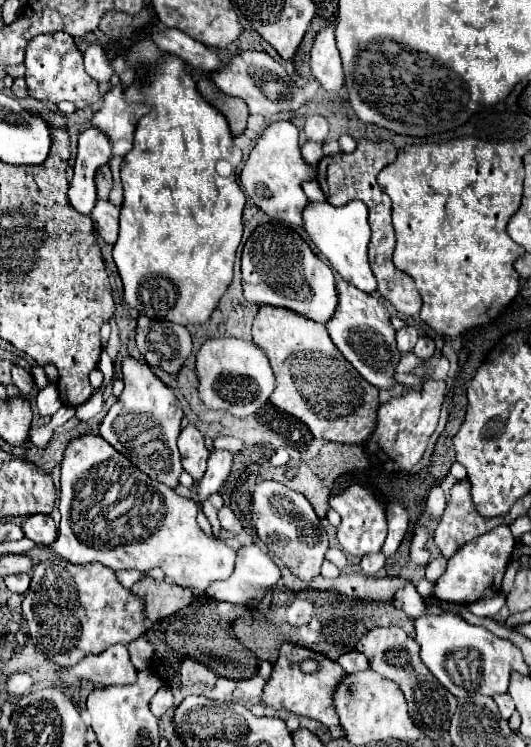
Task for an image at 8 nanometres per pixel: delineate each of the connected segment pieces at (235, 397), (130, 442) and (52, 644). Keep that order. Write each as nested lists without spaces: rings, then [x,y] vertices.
[[[212,338],[206,340],[196,354],[198,396],[204,406],[212,410],[230,412],[234,418],[246,418],[256,414],[274,392],[274,372],[266,360],[266,354],[254,342],[240,338]]]
[[[124,358],[122,374],[124,392],[102,420],[100,436],[110,442],[110,446],[114,446],[120,454],[124,454],[148,478],[158,480],[160,484],[166,484],[174,490],[182,474],[180,452],[176,446],[176,438],[180,434],[182,406],[178,404],[174,392],[150,372],[150,366],[144,360]]]
[[[62,558],[38,562],[22,600],[22,612],[36,648],[62,668],[76,666],[88,654],[102,654],[112,644],[130,644],[146,634],[142,600],[122,588],[110,568],[98,564],[76,566]]]

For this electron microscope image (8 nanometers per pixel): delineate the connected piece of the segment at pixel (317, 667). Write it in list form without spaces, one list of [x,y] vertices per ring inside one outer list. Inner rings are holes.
[[[292,642],[282,644],[280,648],[280,656],[278,660],[272,664],[272,674],[264,684],[264,692],[262,692],[262,702],[268,704],[274,710],[290,710],[294,714],[300,716],[308,716],[314,720],[320,720],[324,726],[336,726],[338,724],[338,714],[332,706],[332,692],[334,686],[342,680],[346,672],[338,666],[338,662],[328,660],[324,654],[318,654],[314,650],[296,646]],[[302,662],[314,662],[312,672],[304,670],[300,664]]]

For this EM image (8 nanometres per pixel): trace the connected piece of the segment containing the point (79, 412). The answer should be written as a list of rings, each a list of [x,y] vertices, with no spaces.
[[[98,388],[98,390],[90,396],[90,400],[86,400],[80,408],[76,408],[76,416],[78,416],[78,420],[86,422],[86,420],[94,418],[94,416],[102,410],[102,404],[104,404],[104,400],[102,400],[102,390]]]

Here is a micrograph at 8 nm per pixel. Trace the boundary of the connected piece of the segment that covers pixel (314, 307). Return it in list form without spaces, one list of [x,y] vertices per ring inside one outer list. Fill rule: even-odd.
[[[276,222],[258,228],[244,244],[242,290],[248,302],[288,308],[320,324],[326,324],[338,306],[338,290],[330,266],[310,250],[294,228]]]

